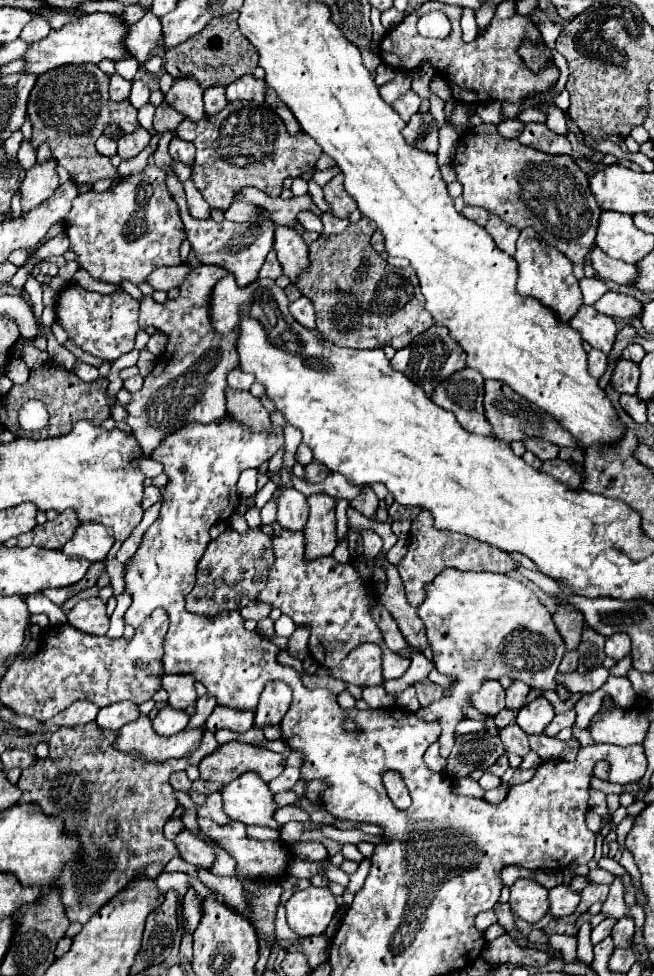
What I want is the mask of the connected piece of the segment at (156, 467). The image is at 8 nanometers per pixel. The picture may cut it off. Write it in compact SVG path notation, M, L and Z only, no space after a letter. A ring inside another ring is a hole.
M138 457L138 465L140 465L140 471L146 475L146 477L156 477L156 475L160 475L162 473L162 469L164 467L160 467L160 463L156 463L154 459L150 459L150 457Z

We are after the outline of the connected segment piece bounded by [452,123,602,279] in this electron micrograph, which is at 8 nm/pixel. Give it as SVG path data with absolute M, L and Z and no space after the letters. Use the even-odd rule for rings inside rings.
M484 123L476 129L468 129L460 137L452 165L456 171L456 179L464 187L462 197L466 205L484 207L516 229L532 227L548 245L562 251L574 263L574 275L578 279L584 277L584 259L596 239L596 227L602 211L596 203L596 197L588 189L588 175L578 167L578 163L572 157L548 155L532 147L524 147L516 139L510 141L500 137L496 131L496 125Z

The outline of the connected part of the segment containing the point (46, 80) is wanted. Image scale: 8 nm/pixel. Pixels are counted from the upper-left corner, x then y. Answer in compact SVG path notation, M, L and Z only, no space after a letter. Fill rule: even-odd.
M92 63L64 65L40 75L28 99L28 119L32 123L30 145L38 149L46 143L56 163L62 165L78 185L96 183L100 179L112 179L112 185L120 183L124 177L106 155L96 151L94 143L110 123L118 125L126 133L140 127L138 111L130 105L130 101L116 103L108 97L108 83L110 77Z

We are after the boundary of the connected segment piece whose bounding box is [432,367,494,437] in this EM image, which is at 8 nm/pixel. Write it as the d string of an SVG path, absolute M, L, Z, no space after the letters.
M462 369L434 389L432 401L446 411L452 411L458 423L468 431L484 437L492 437L492 425L488 423L482 407L484 379L476 369Z

